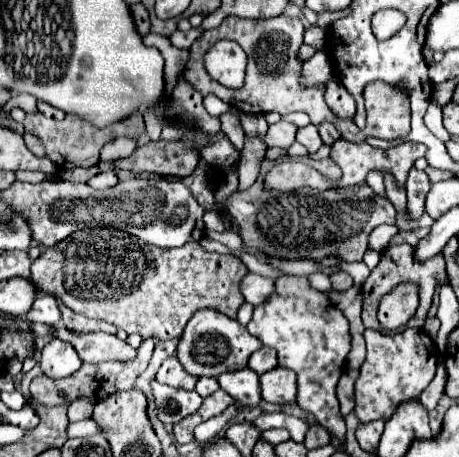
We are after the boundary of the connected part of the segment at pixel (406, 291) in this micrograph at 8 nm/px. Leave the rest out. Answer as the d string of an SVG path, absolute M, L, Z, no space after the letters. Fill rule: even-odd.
M401 283L393 291L381 297L379 305L379 323L383 329L399 329L403 327L417 311L419 291L415 283Z

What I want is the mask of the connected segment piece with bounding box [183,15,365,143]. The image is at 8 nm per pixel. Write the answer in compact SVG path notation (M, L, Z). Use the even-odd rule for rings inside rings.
M285 15L279 17L271 17L265 21L251 21L251 19L239 19L239 17L227 17L223 19L221 27L217 29L209 29L203 33L201 39L197 39L191 45L191 57L185 65L183 77L185 81L199 91L203 97L213 93L219 99L223 99L229 105L235 105L241 113L255 113L255 115L265 115L269 111L277 111L281 115L291 113L291 111L303 111L311 117L313 125L319 125L323 121L331 121L339 131L341 137L347 141L365 141L365 133L359 131L355 127L355 123L351 119L337 119L331 109L327 107L323 93L325 87L317 85L317 87L301 87L299 85L299 75L301 75L301 61L297 59L297 51L303 43L303 33L305 27L299 19L289 19ZM221 39L231 39L237 41L241 45L241 49L247 53L249 61L247 61L247 73L245 73L245 85L241 89L227 89L221 87L219 83L209 81L209 75L205 75L203 69L203 55L209 51L209 47L213 47L213 43L221 41Z

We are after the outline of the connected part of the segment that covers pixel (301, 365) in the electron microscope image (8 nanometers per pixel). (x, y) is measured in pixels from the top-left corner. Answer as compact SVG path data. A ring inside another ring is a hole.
M285 273L275 281L273 295L261 303L261 307L255 307L247 331L263 345L277 349L281 367L289 367L297 373L297 403L301 401L301 409L313 413L317 423L331 435L345 439L345 419L339 413L335 387L341 373L345 371L345 359L351 349L351 335L349 321L329 301L329 297L313 289L307 277Z

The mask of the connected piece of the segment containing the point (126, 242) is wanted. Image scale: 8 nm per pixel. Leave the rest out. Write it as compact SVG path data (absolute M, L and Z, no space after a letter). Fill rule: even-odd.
M91 229L77 231L63 239L59 245L45 249L39 259L31 265L31 281L47 291L49 295L59 297L69 309L91 317L103 319L123 331L137 333L143 339L179 339L183 327L191 315L199 309L215 309L227 317L237 317L237 311L243 303L239 291L239 281L247 275L247 267L241 259L231 255L219 255L205 251L197 241L185 243L181 249L161 249L133 235L125 235L117 229Z

